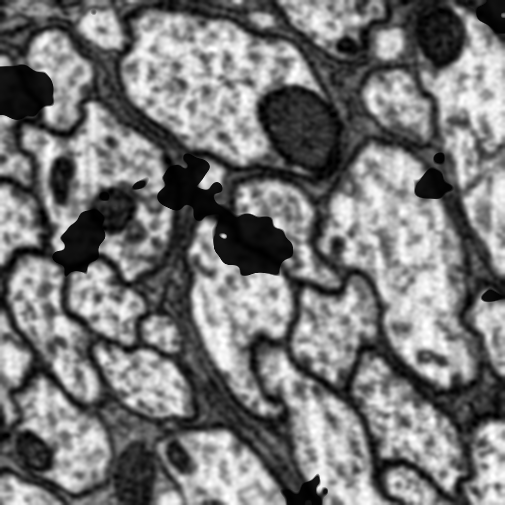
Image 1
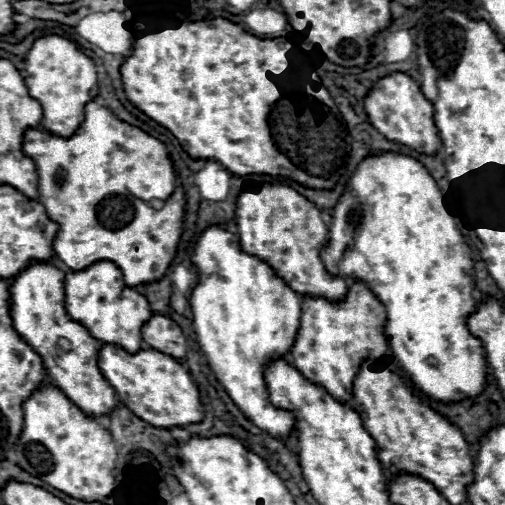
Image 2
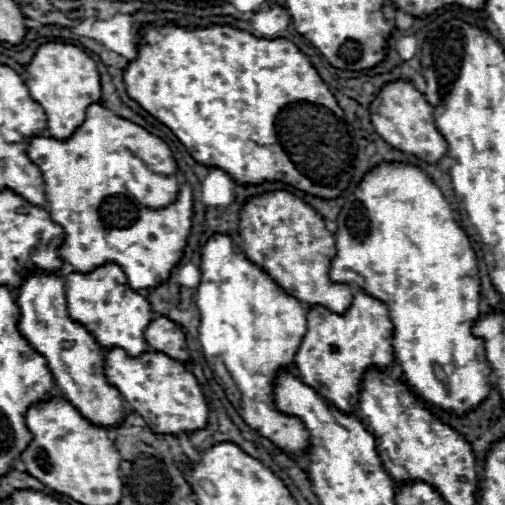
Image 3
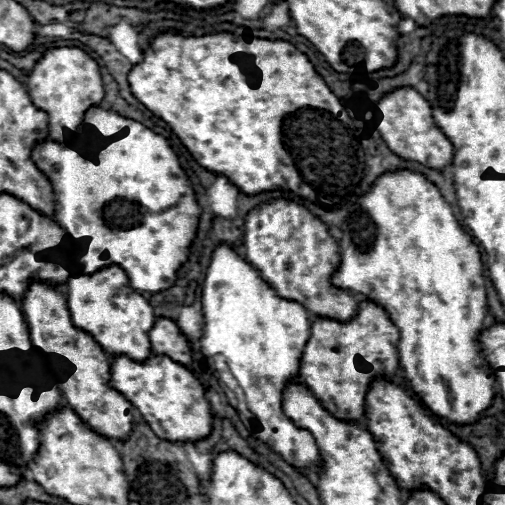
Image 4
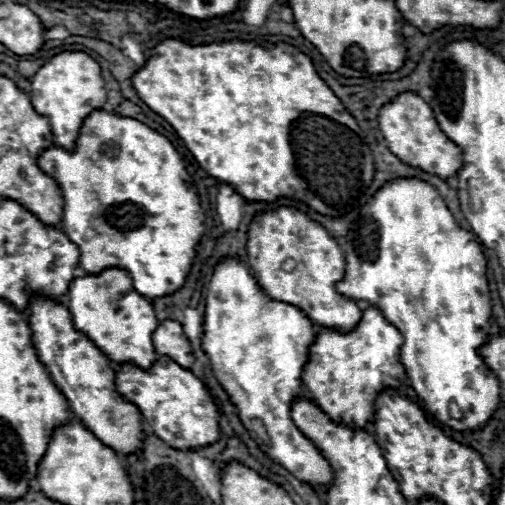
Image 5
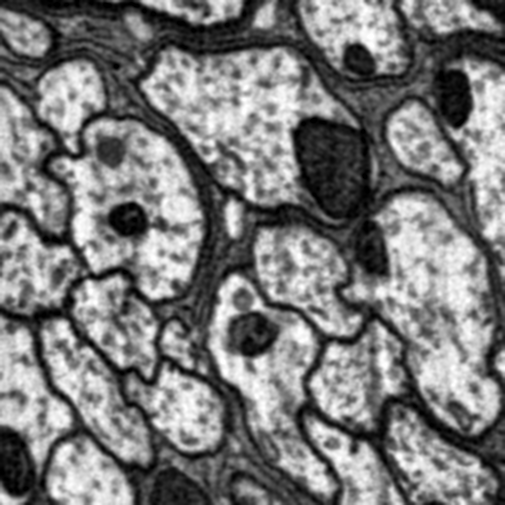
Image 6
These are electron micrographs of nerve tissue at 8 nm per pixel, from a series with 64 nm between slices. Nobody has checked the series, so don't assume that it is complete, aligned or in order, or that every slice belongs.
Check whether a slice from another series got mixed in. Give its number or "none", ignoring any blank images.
none

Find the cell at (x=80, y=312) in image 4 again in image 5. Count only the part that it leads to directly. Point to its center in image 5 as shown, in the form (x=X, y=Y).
(x=105, y=307)

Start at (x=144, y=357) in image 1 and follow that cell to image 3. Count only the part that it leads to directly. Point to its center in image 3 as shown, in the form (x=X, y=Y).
(x=169, y=399)

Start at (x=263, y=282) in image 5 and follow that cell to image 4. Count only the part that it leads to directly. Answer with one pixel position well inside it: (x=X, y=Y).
(x=292, y=251)

